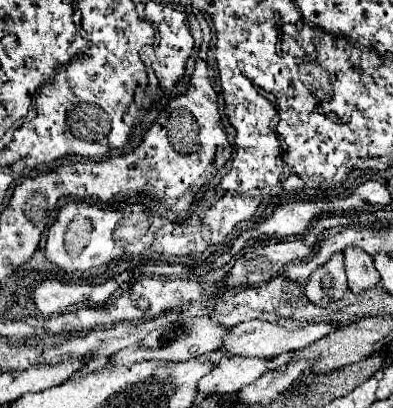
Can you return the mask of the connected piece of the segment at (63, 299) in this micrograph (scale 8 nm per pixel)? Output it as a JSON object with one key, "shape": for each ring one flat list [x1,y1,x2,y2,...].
{"shape":[[42,281,32,289,34,301,44,319,48,319,50,315,60,315,72,305,88,301,88,293,90,287,64,285,60,281]]}

